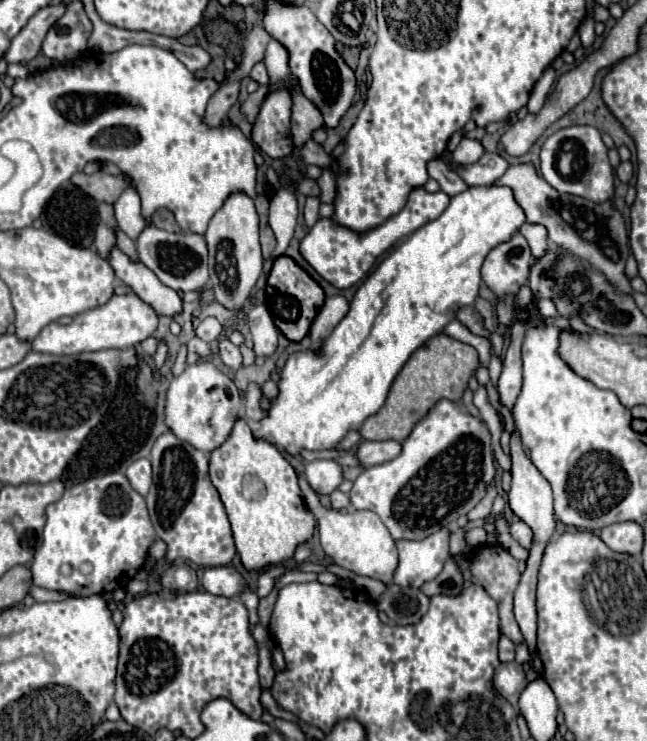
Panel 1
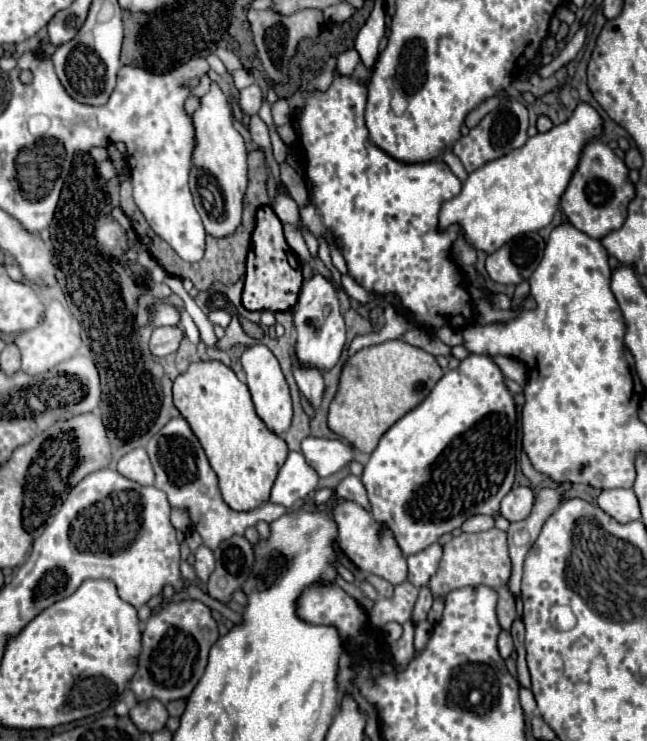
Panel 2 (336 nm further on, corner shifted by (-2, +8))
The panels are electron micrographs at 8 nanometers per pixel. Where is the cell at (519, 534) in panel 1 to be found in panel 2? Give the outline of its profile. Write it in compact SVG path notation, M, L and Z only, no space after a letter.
M516 487L502 499L502 515L508 521L522 521L530 515L534 493L530 487Z

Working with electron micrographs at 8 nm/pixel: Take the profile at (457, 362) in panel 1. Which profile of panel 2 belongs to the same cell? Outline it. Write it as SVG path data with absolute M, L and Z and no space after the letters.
M400 339L370 345L354 353L340 375L338 391L328 409L328 427L360 453L372 453L380 437L408 411L420 405L442 377L434 355Z

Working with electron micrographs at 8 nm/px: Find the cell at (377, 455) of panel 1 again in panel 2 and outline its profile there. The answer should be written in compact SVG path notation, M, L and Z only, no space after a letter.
M306 437L300 443L300 453L320 477L328 477L356 459L354 449L340 439Z

